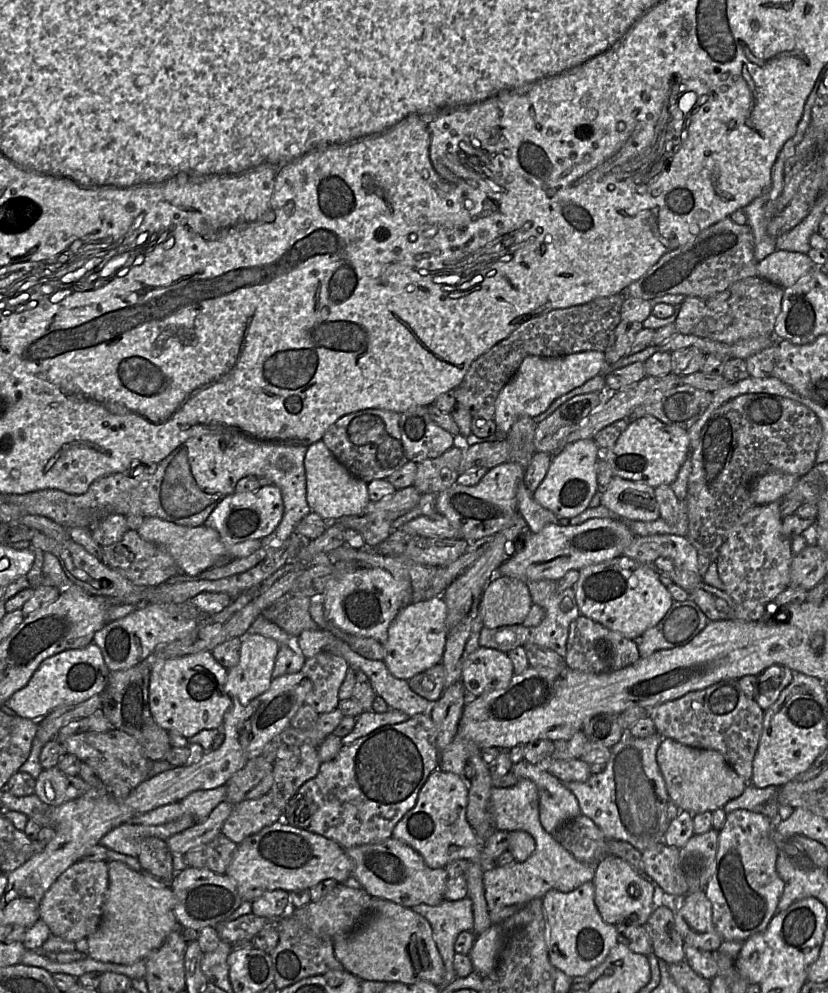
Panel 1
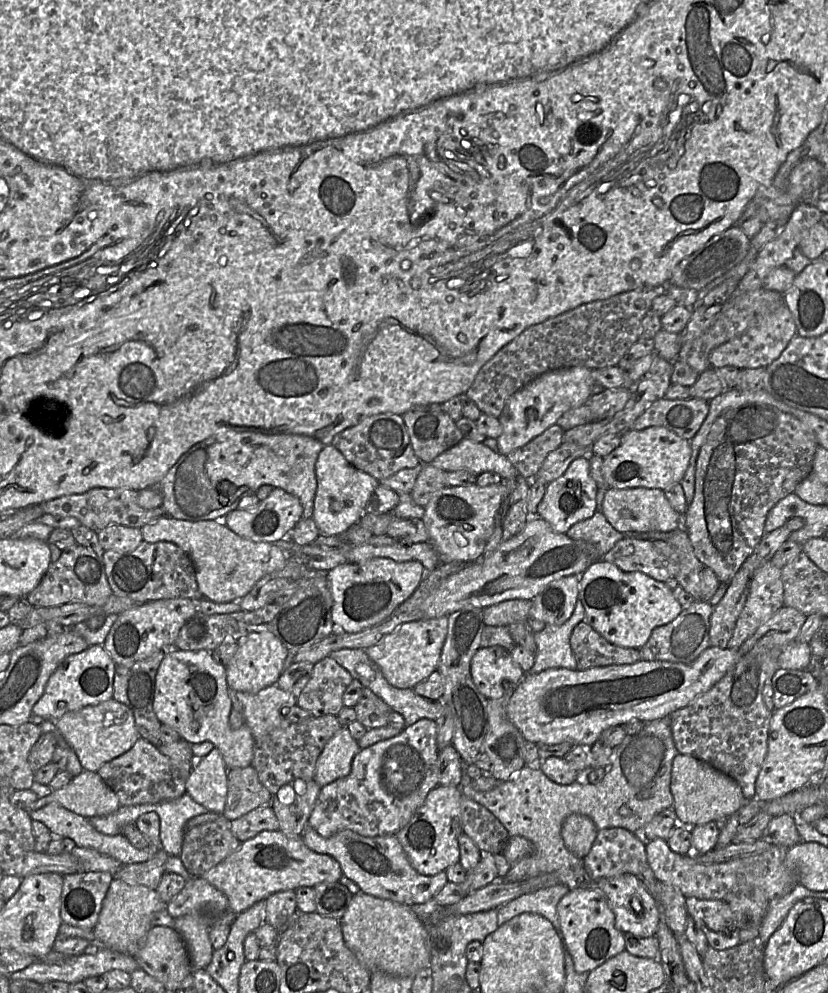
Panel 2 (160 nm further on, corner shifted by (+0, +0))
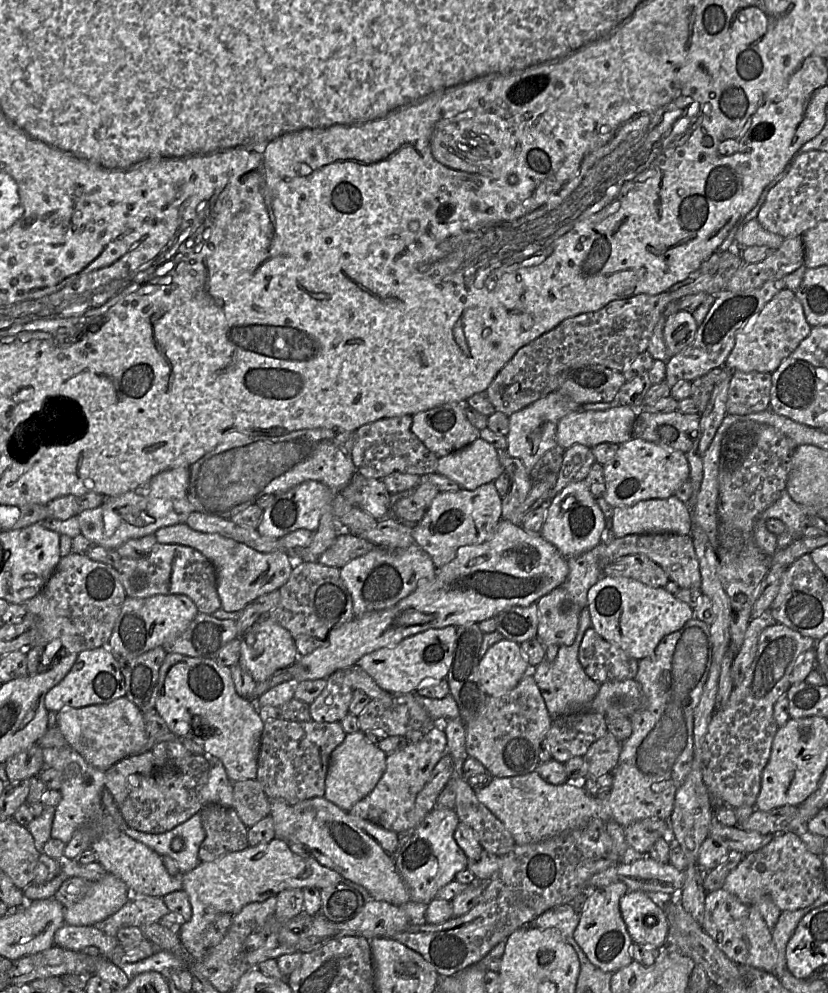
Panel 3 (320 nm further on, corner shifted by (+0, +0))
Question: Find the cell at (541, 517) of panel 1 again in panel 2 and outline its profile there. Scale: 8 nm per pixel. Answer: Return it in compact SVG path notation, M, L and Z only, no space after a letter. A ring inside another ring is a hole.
M466 438L424 465L432 465L447 472L466 470L475 475L495 472L503 479L512 479L519 475L505 455L492 451L482 442Z

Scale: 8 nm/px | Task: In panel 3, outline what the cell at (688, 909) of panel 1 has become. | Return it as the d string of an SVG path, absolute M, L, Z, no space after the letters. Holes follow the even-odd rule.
M723 889L708 892L705 896L702 927L731 961L774 974L778 953L771 930L755 905L744 904Z

